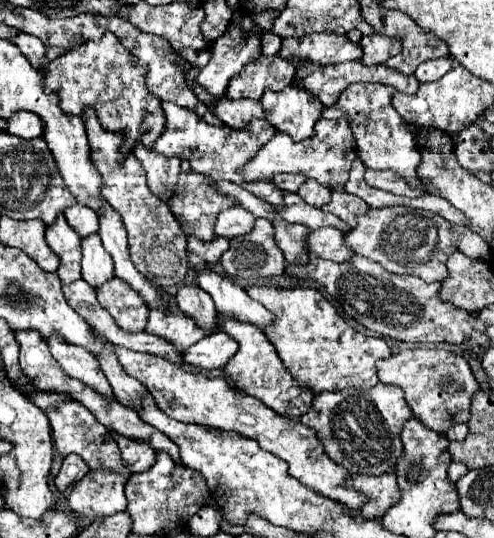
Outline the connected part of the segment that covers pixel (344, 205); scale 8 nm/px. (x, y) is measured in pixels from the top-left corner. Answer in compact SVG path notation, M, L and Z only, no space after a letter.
M333 191L331 203L323 207L323 211L337 215L339 219L347 221L351 227L355 227L357 215L361 215L365 209L369 209L367 203L355 195L349 195L347 191Z

